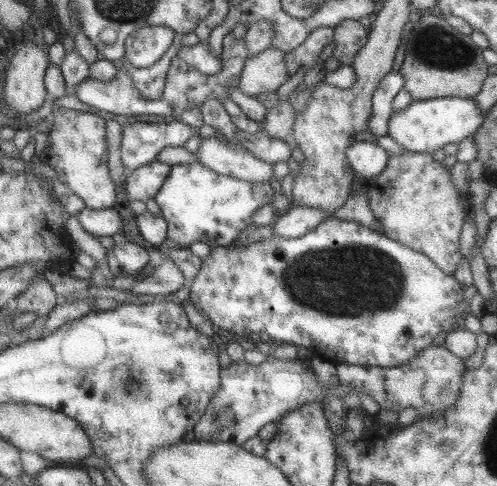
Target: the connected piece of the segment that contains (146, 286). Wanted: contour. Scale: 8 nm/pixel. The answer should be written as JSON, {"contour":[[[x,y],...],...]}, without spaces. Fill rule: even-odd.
{"contour":[[[166,256],[163,260],[157,261],[157,264],[154,266],[154,270],[151,273],[151,276],[148,278],[136,282],[136,284],[132,284],[132,288],[130,290],[126,290],[126,293],[131,293],[136,296],[140,295],[170,295],[172,293],[177,292],[183,286],[185,286],[185,278],[180,270],[180,267],[170,259],[170,257]]]}

